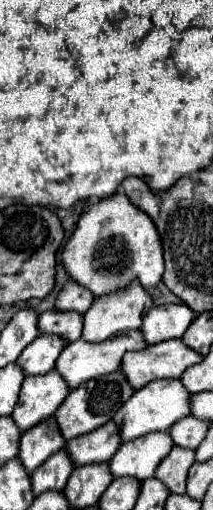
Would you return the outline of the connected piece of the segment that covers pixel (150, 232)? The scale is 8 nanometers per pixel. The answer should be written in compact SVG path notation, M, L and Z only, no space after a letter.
M123 192L85 208L73 236L63 248L63 264L71 274L71 280L89 288L95 298L125 288L135 278L139 278L145 290L163 280L163 248L159 234L151 218L133 206Z

